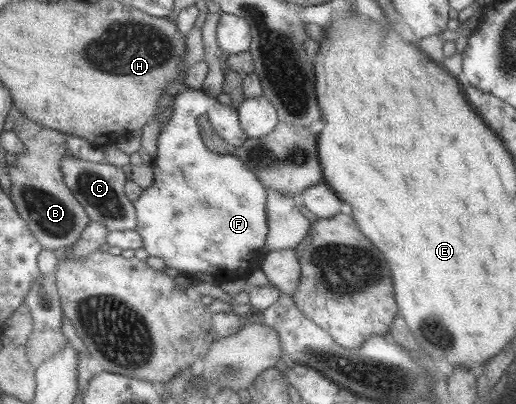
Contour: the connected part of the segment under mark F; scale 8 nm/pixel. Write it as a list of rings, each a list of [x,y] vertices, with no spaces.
[[[185,88],[179,92],[175,96],[173,116],[162,127],[159,154],[152,165],[155,171],[154,185],[147,187],[144,196],[135,202],[140,221],[137,230],[143,235],[145,249],[150,256],[163,259],[168,267],[178,269],[184,275],[194,278],[197,272],[205,272],[216,280],[247,279],[260,263],[271,234],[269,189],[243,158],[229,153],[219,154],[207,146],[201,130],[203,116],[208,116],[214,130],[235,147],[243,146],[250,139],[243,128],[240,109],[237,107],[227,106],[201,89]]]

